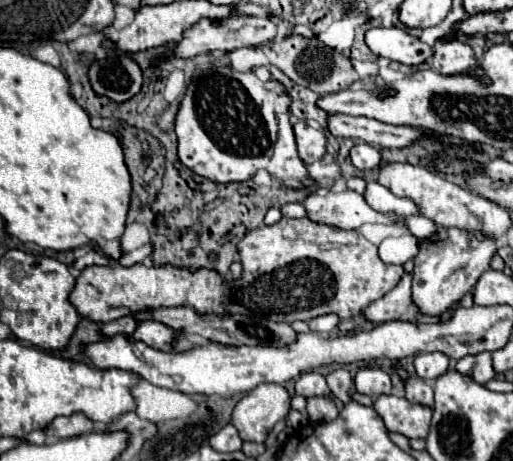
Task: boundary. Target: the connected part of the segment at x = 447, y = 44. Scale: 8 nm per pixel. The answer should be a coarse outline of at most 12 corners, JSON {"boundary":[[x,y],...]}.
{"boundary":[[437,38],[429,66],[441,74],[473,72],[485,82],[469,44]]}

